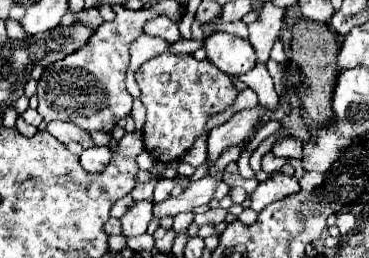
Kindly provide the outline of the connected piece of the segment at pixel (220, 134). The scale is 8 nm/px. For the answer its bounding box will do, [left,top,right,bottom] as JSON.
[207,96,291,166]

